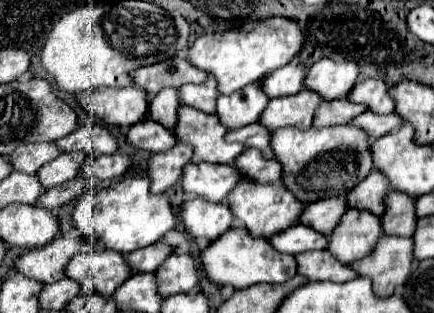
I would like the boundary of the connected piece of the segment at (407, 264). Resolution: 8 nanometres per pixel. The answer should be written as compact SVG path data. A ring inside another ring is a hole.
M383 235L375 253L365 261L355 261L355 271L363 277L371 277L373 291L379 297L391 297L399 285L411 277L413 271L413 239Z

